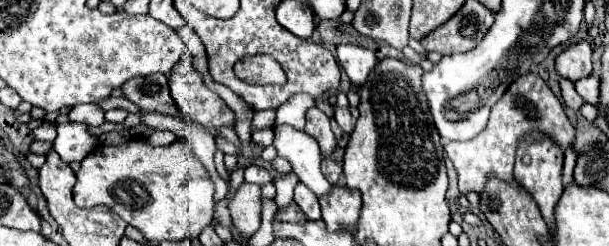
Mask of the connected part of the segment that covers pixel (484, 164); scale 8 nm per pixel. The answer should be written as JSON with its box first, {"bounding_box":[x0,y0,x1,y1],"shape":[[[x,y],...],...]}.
{"bounding_box":[445,72,575,194],"shape":[[[533,72],[519,76],[503,94],[503,98],[491,108],[491,116],[487,128],[477,134],[469,142],[449,142],[445,152],[453,162],[459,174],[459,190],[461,194],[477,192],[481,194],[489,182],[489,176],[497,176],[499,180],[513,182],[513,164],[515,164],[515,150],[521,136],[531,134],[533,130],[547,134],[553,142],[561,148],[567,148],[575,142],[575,128],[571,126],[569,118],[565,116],[563,104],[551,92],[551,88]]]}

